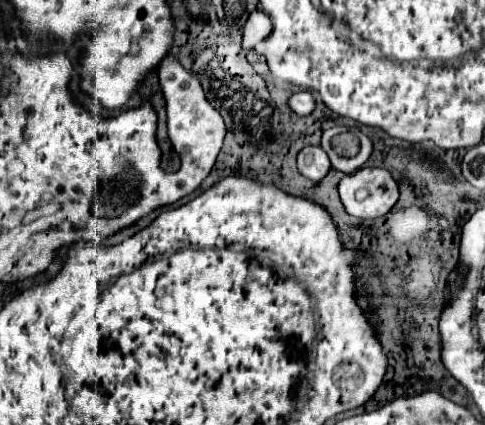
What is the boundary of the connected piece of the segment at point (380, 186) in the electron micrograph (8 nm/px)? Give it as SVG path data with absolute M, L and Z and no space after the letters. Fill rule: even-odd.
M360 168L344 176L338 190L346 212L362 220L384 216L398 200L398 184L384 168Z

